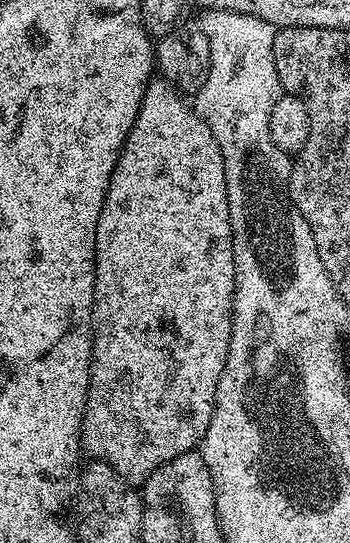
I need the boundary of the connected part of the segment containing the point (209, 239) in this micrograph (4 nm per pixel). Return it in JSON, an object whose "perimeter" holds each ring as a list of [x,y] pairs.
{"perimeter":[[[161,78],[151,79],[144,90],[144,98],[140,102],[140,110],[136,114],[136,122],[132,122],[132,130],[124,142],[122,151],[118,154],[118,161],[108,186],[108,194],[104,198],[104,206],[100,210],[100,218],[96,222],[96,242],[94,243],[94,348],[90,359],[90,385],[86,395],[86,409],[82,415],[82,442],[91,452],[91,457],[103,460],[110,464],[130,484],[141,486],[146,479],[156,471],[164,462],[172,462],[172,458],[180,458],[180,454],[195,451],[201,445],[204,434],[208,430],[208,422],[212,422],[212,410],[216,402],[216,390],[220,382],[220,374],[224,374],[224,366],[230,349],[230,335],[232,334],[232,318],[234,317],[234,243],[232,242],[232,222],[228,214],[228,194],[226,193],[226,179],[224,178],[224,158],[216,138],[209,126],[202,121],[202,117],[194,111],[189,103],[182,100],[177,88],[173,88],[167,80]]]}

